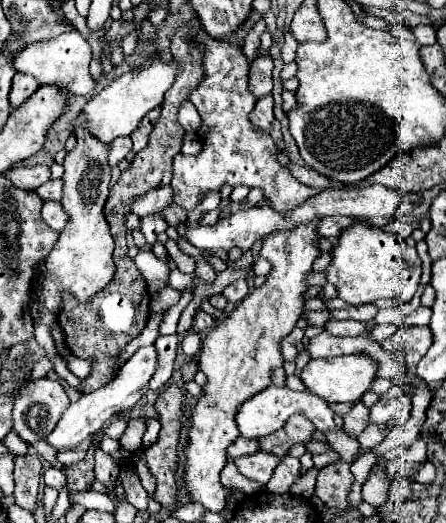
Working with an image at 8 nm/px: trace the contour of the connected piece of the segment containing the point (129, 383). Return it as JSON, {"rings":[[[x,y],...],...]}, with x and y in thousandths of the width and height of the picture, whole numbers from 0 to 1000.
{"rings":[[[327,662],[327,665],[305,669],[305,677],[274,700],[269,715],[251,730],[242,730],[224,746],[211,746],[202,753],[184,753],[184,761],[170,772],[152,776],[152,784],[139,792],[130,815],[117,822],[112,834],[103,834],[103,845],[112,853],[121,853],[126,860],[161,857],[161,853],[179,849],[188,837],[220,826],[251,795],[287,795],[291,780],[300,780],[300,772],[327,753],[332,727],[345,719],[350,704],[354,704],[354,673],[345,662]]]}

